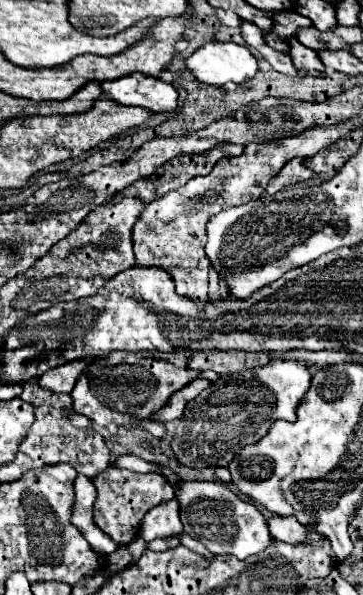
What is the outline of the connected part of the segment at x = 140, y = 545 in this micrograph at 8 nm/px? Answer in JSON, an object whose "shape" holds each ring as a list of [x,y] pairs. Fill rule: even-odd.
{"shape":[[[137,535],[137,539],[133,539],[133,543],[127,545],[127,549],[129,553],[133,553],[133,563],[135,563],[141,557],[141,553],[147,549],[147,541],[141,539],[141,535]]]}

